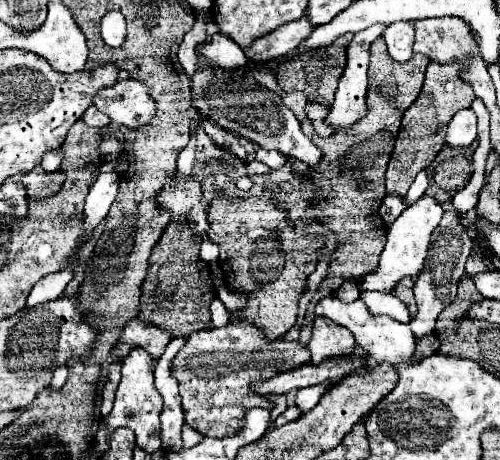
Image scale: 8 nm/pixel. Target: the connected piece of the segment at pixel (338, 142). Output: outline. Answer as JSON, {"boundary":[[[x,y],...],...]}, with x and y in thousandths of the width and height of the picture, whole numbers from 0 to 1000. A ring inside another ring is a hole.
{"boundary":[[[754,83],[742,96],[738,113],[742,113],[742,135],[738,135],[734,248],[726,252],[726,261],[714,261],[702,278],[690,278],[690,287],[670,287],[658,300],[638,300],[622,278],[622,261],[614,261],[614,248],[606,239],[606,200],[562,204],[566,226],[594,252],[614,300],[646,330],[646,352],[638,352],[634,365],[614,365],[614,357],[598,357],[598,348],[574,343],[582,370],[594,383],[602,383],[602,396],[626,404],[626,422],[634,426],[634,435],[614,448],[610,483],[630,478],[674,513],[674,539],[662,557],[658,596],[642,613],[638,630],[626,639],[622,661],[614,665],[614,683],[598,730],[598,748],[606,752],[614,752],[618,743],[618,730],[610,726],[618,726],[618,704],[626,700],[630,661],[642,648],[670,639],[686,613],[694,609],[718,613],[726,600],[750,591],[750,583],[758,578],[758,557],[766,548],[770,509],[774,509],[774,487],[758,478],[758,443],[770,430],[770,370],[802,274],[802,252],[838,209],[850,170],[850,148],[858,139],[858,130],[842,117],[826,117],[826,126],[810,139],[790,135],[774,117],[770,91],[762,83]],[[710,391],[734,391],[730,417],[718,417],[718,409],[710,409]]]}

